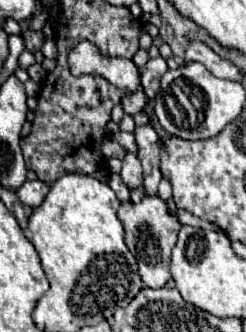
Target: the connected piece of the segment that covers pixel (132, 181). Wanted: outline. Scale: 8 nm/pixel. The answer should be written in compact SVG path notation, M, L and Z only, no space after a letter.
M126 152L124 160L122 160L120 176L122 176L122 180L124 180L124 184L126 184L128 188L142 186L142 164L140 164L140 160L138 160L136 154Z

